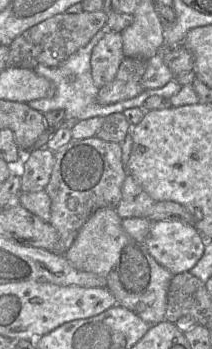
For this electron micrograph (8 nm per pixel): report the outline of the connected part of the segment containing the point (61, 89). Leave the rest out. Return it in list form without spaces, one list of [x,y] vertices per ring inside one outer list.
[[[105,25],[92,37],[86,46],[70,55],[58,67],[47,67],[41,64],[37,65],[34,71],[36,74],[48,79],[54,85],[55,94],[51,98],[42,98],[29,101],[27,103],[28,106],[43,114],[54,110],[63,110],[65,112],[65,121],[67,121],[67,123],[71,123],[92,117],[105,118],[113,113],[123,113],[124,110],[130,108],[141,108],[145,100],[151,96],[161,96],[170,99],[173,95],[177,94],[181,90],[182,86],[173,79],[161,88],[144,90],[138,96],[132,99],[117,102],[111,105],[100,105],[97,102],[97,96],[100,88],[95,85],[92,79],[90,60],[93,48],[109,31],[111,30]]]

